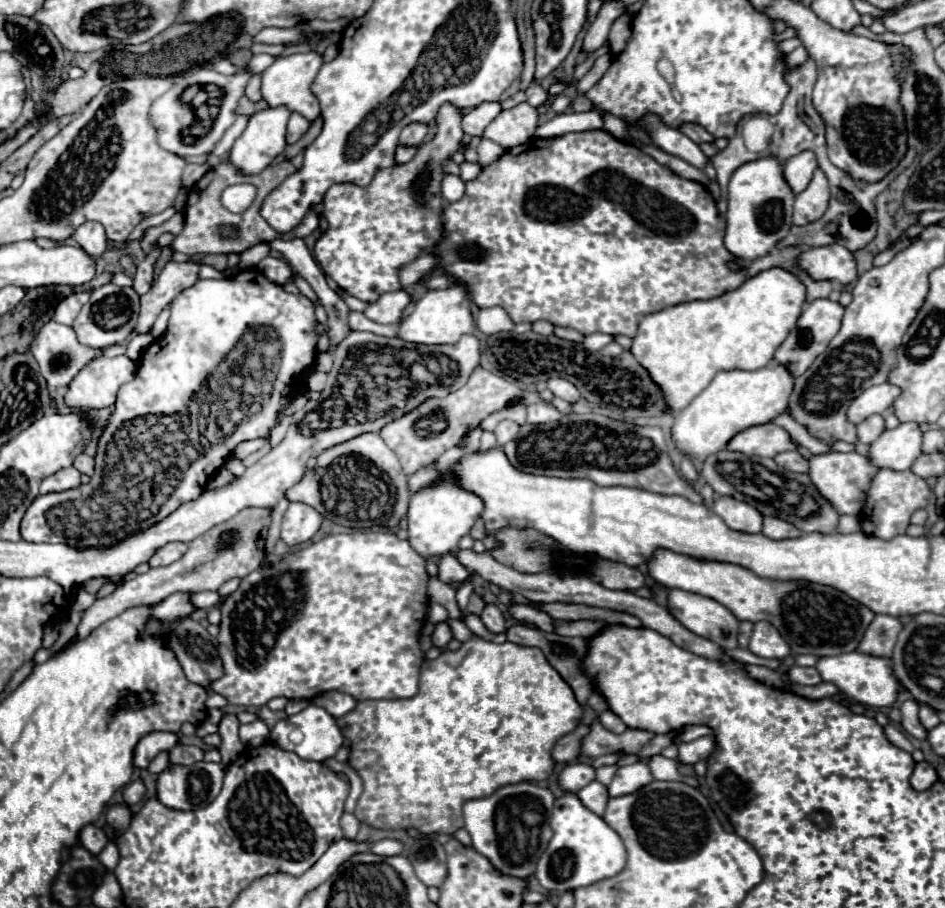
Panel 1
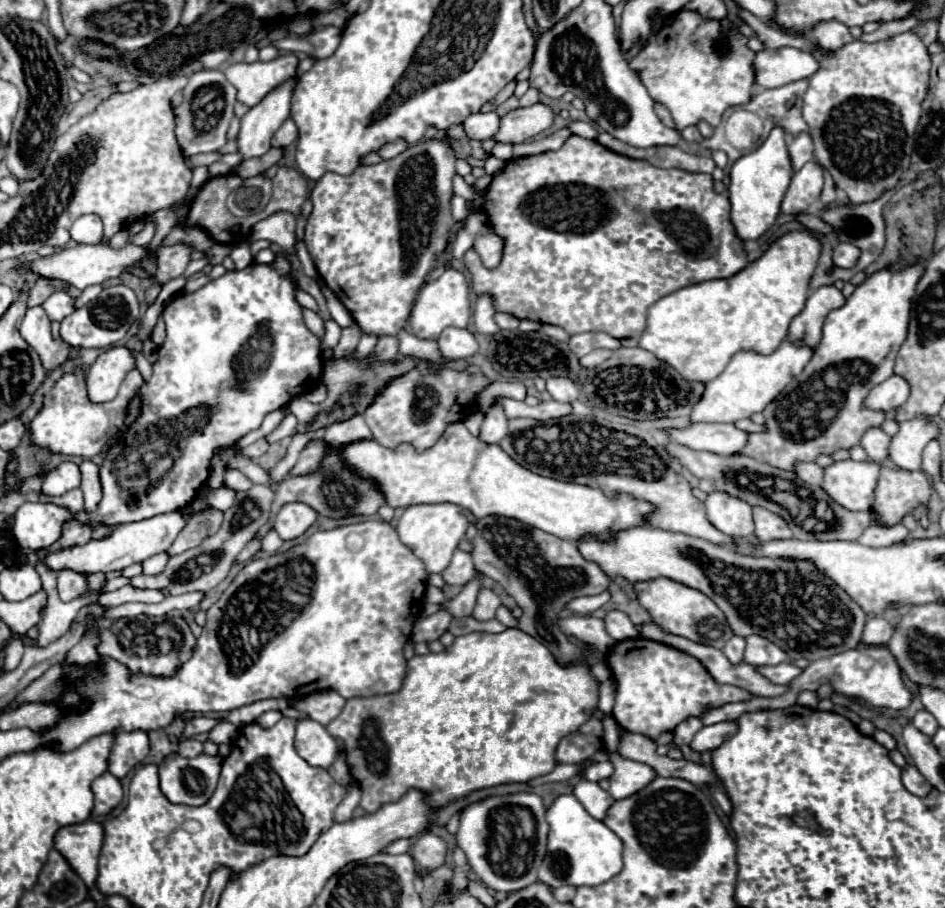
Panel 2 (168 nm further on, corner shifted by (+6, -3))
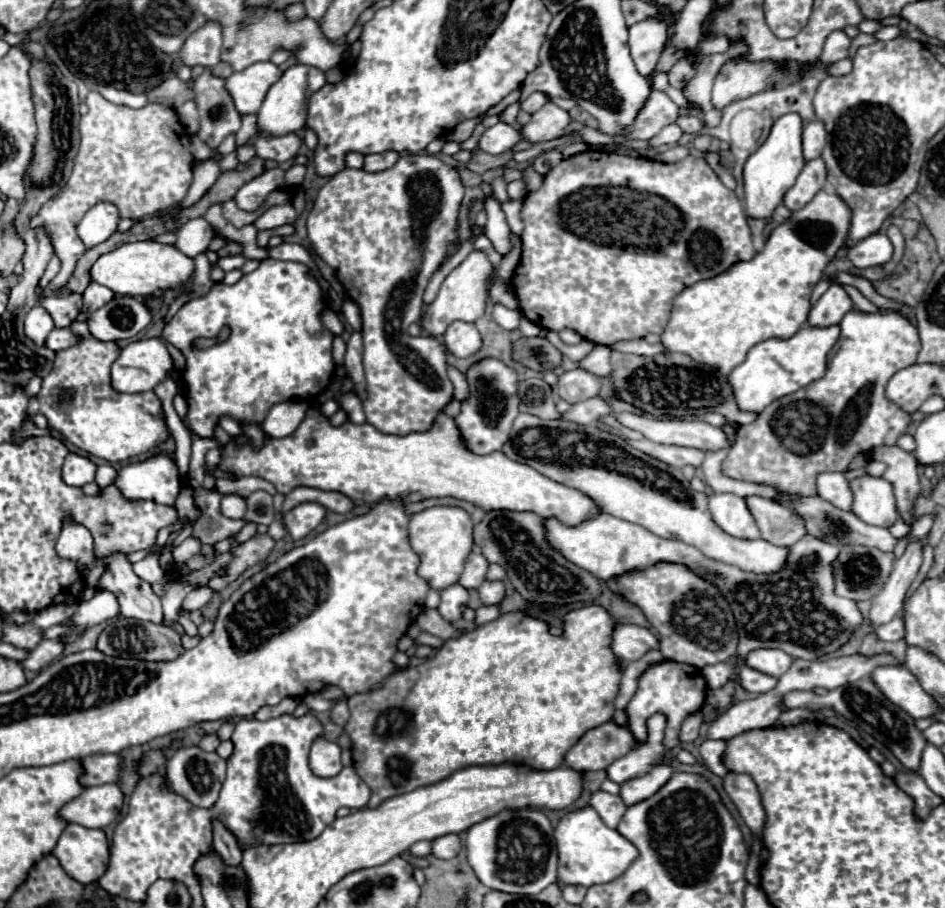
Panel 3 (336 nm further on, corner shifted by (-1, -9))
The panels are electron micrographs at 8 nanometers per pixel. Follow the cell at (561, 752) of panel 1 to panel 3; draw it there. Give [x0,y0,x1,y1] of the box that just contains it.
[564,721,634,771]

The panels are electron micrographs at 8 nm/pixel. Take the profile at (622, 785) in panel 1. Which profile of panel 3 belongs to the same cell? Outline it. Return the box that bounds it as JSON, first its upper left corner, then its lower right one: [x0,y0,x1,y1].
[620,763,674,807]

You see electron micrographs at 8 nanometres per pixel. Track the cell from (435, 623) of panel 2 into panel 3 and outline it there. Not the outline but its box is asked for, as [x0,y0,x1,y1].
[438,585,468,621]

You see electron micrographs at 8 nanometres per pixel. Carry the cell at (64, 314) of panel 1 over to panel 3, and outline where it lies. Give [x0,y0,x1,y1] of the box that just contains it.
[40,293,82,327]

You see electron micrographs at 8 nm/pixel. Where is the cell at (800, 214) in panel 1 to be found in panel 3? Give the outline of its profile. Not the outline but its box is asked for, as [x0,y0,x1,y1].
[782,157,826,211]

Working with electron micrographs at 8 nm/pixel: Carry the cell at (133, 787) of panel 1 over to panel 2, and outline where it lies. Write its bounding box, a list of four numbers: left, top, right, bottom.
[93,773,123,815]

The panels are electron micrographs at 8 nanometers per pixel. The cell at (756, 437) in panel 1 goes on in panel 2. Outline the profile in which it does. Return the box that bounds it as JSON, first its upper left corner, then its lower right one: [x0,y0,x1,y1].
[667,423,747,455]

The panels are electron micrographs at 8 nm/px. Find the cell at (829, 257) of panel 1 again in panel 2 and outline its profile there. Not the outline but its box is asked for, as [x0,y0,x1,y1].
[833,243,859,269]

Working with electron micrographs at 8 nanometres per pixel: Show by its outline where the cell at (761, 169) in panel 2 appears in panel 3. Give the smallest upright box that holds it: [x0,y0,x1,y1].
[744,113,802,217]

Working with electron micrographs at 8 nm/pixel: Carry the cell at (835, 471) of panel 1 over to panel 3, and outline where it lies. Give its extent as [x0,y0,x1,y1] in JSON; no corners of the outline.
[850,477,898,527]

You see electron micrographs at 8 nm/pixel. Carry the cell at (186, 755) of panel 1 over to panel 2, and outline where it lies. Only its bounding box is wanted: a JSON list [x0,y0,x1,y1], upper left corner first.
[177,739,203,757]

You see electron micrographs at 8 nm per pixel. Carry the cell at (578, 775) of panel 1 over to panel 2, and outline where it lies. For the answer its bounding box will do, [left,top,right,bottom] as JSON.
[581,761,613,781]

